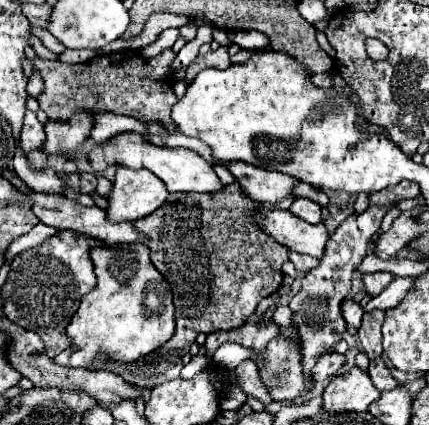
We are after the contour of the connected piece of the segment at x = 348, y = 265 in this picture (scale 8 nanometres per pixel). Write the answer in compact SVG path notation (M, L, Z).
M368 206L362 214L348 216L336 232L330 236L326 254L320 260L320 266L306 274L302 282L302 290L294 296L294 312L292 312L292 324L296 328L298 340L300 340L300 354L302 354L302 368L304 378L312 378L312 368L320 360L322 354L330 354L334 344L338 344L346 334L344 316L340 314L342 300L350 292L350 278L356 266L366 256L366 248L370 238L380 230L384 214L392 206Z

